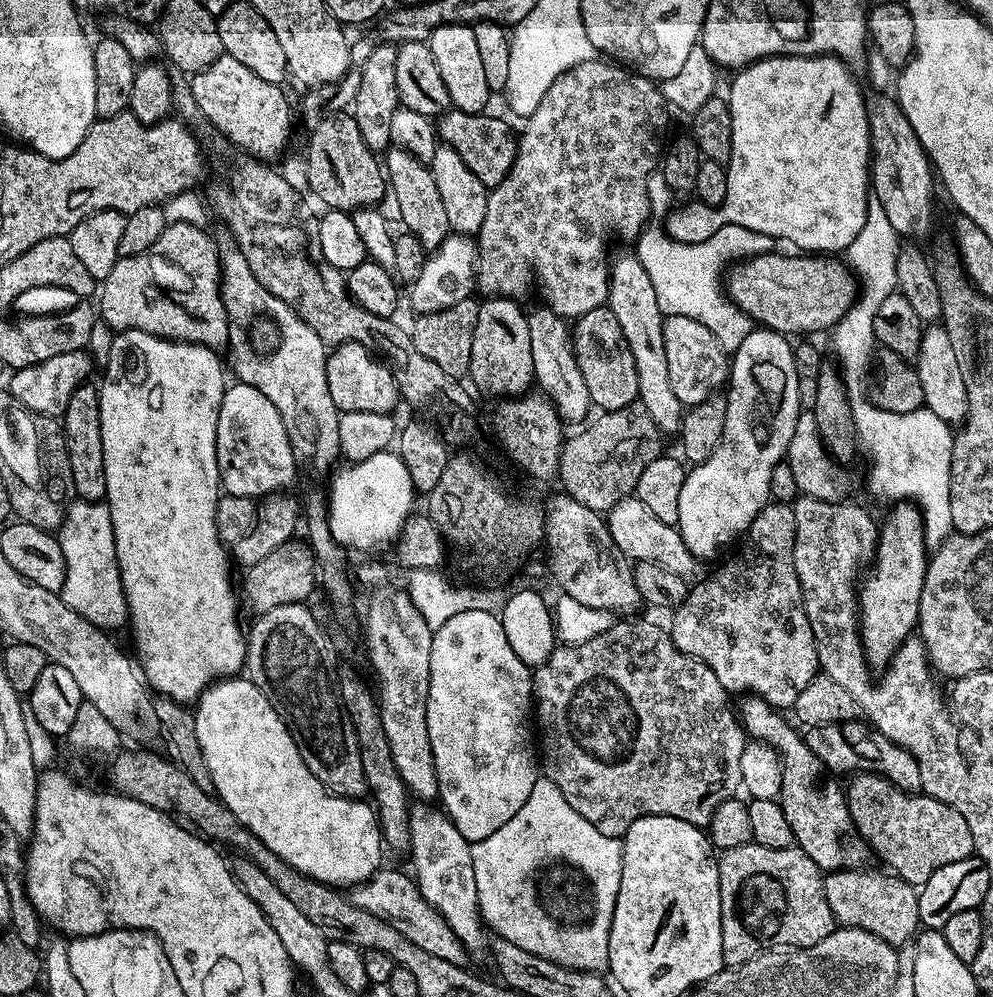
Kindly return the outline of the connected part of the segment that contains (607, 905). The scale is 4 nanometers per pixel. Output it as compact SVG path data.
M537 779L534 790L530 790L530 798L526 798L526 806L522 806L522 810L518 810L518 814L514 814L514 818L510 818L510 822L506 822L498 830L494 830L494 834L490 834L490 838L478 840L472 844L474 882L480 880L478 902L484 900L484 907L480 909L480 914L485 925L495 935L502 937L503 940L514 942L514 946L518 946L522 950L532 948L530 954L544 952L544 958L550 962L558 962L567 968L577 968L580 972L603 973L608 967L610 926L614 918L614 902L618 902L618 886L622 878L624 850L617 837L602 834L602 830L598 830L593 824L586 822L586 818L582 818L582 814L578 814L578 810L574 810L574 806L570 806L570 802L566 802L565 789L555 779L548 779Z

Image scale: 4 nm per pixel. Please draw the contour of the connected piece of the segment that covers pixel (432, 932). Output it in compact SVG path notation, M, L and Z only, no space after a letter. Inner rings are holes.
M381 867L363 884L357 884L351 889L350 901L353 906L361 907L370 914L384 919L390 926L396 927L414 945L420 946L435 957L444 958L447 962L463 965L466 959L464 943L450 930L450 926L442 918L442 914L416 887L416 881L411 875L399 872L396 868Z

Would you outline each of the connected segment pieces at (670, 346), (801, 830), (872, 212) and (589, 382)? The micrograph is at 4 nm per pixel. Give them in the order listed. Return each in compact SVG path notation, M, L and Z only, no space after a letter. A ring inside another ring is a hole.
M669 316L664 321L664 346L666 348L666 370L670 372L670 387L682 406L691 406L713 395L716 388L725 383L730 375L730 356L716 341L714 334L694 322L694 318Z
M745 695L744 700L738 704L738 719L747 735L753 741L769 744L780 756L782 766L782 786L778 797L782 810L786 814L786 822L790 822L790 830L794 830L796 839L795 847L800 848L809 858L820 867L821 873L837 872L843 868L864 868L867 865L870 849L862 834L854 826L850 818L850 810L843 787L836 785L837 777L829 773L824 763L810 750L807 739L800 736L788 725L788 720L783 711L777 710L771 704L767 704L760 696Z
M869 195L868 213L862 230L858 230L858 238L850 242L846 249L846 263L852 269L858 281L858 295L852 309L831 329L832 352L835 363L840 369L840 377L844 379L846 394L852 421L856 427L856 438L861 453L868 455L868 488L876 496L887 502L911 502L917 505L924 516L924 538L929 545L939 546L953 535L954 529L950 518L950 462L952 461L952 442L954 432L947 422L926 407L914 410L910 414L890 414L890 410L882 410L870 399L870 369L874 364L874 349L877 347L874 334L874 314L878 314L878 306L883 300L896 291L896 267L898 254L902 247L901 237L897 236L894 226L890 226L890 218L886 218L886 210L882 210L882 202Z
M605 306L584 312L575 324L571 333L572 348L576 352L578 370L582 370L582 378L586 378L586 390L593 405L597 409L613 412L625 408L627 404L637 403L638 372L634 370L634 358L622 334L622 326L618 326L618 318L614 318Z

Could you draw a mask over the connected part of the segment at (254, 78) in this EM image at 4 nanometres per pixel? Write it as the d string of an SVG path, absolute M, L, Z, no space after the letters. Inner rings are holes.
M221 54L213 64L191 77L194 102L229 145L237 144L260 162L272 159L288 144L292 132L292 108L279 84L262 82L254 70L246 70L238 58Z

